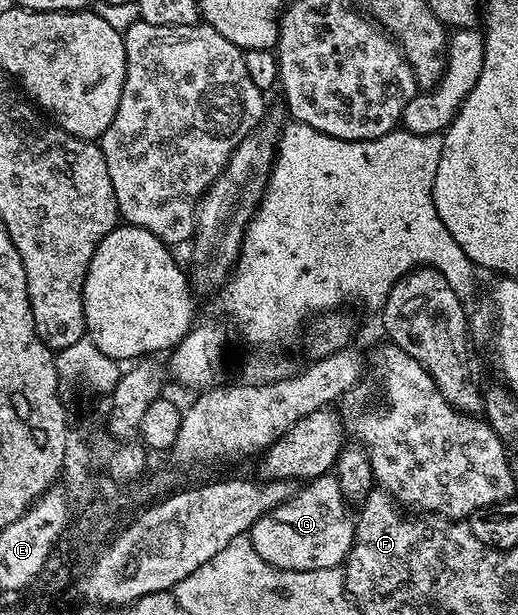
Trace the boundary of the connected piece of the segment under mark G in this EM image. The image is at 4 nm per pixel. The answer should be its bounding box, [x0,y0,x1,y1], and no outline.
[250,473,356,571]

